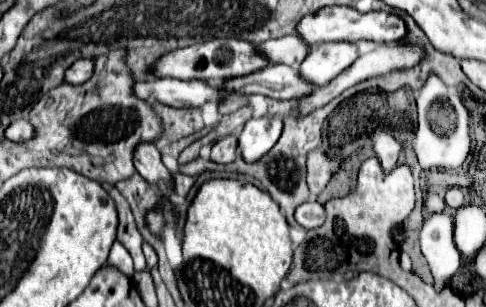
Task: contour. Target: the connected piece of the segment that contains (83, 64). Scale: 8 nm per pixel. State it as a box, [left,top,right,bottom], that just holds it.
[66,58,94,84]

